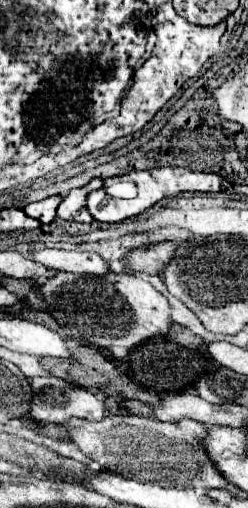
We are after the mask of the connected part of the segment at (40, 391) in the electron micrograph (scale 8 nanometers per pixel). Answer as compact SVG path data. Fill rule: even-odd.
M37 376L31 378L31 390L33 390L33 398L31 398L31 418L39 420L39 422L55 422L55 424L65 424L71 416L77 418L85 418L85 420L101 420L105 418L105 406L99 400L99 396L95 396L93 392L73 386L61 378L55 376Z

